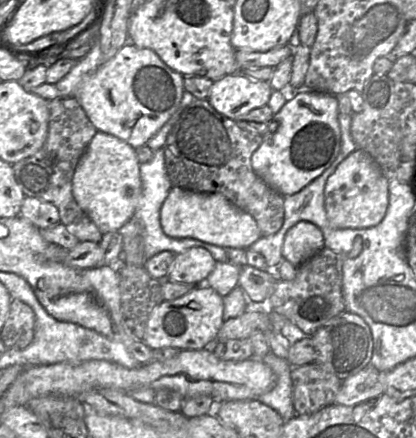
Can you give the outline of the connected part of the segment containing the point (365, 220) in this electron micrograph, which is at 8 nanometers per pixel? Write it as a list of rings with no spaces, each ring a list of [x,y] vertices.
[[[356,149],[349,154],[328,178],[325,189],[325,210],[335,229],[364,229],[379,224],[388,209],[389,179],[365,151]]]

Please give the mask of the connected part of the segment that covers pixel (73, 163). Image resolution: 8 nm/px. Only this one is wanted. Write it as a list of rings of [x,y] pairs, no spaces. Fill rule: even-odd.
[[[59,97],[50,100],[48,101],[48,109],[49,124],[46,141],[37,153],[12,164],[15,179],[26,197],[37,198],[55,205],[60,214],[61,224],[76,236],[80,242],[90,241],[100,243],[103,234],[80,208],[73,196],[73,177],[75,170],[88,144],[98,131],[75,97]]]

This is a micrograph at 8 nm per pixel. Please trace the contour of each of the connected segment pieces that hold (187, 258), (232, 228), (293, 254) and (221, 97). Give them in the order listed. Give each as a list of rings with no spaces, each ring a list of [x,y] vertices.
[[[193,247],[175,255],[167,279],[181,284],[203,285],[216,263],[207,249]]]
[[[172,187],[161,208],[161,227],[171,238],[192,238],[221,246],[223,248],[248,249],[262,237],[256,220],[247,212],[235,206],[219,193],[198,193],[180,187]]]
[[[300,221],[286,233],[282,247],[283,259],[300,266],[325,247],[322,231],[314,223]]]
[[[226,75],[213,82],[207,100],[217,112],[237,120],[253,109],[268,105],[272,92],[267,81]]]

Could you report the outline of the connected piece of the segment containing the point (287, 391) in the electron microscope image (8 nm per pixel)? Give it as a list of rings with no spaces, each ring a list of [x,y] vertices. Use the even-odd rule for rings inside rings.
[[[272,352],[267,353],[261,360],[271,368],[276,381],[268,392],[256,400],[277,411],[284,421],[292,419],[296,415],[292,398],[292,367],[287,360],[277,357]]]

